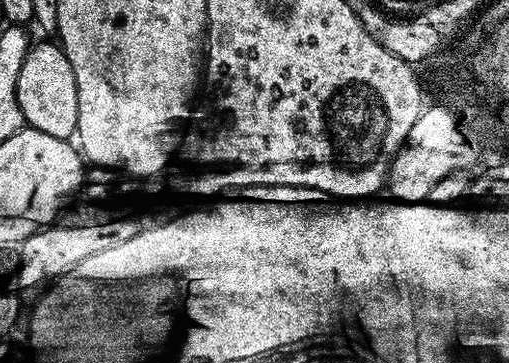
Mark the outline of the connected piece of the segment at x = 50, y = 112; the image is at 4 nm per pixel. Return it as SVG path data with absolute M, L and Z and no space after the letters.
M56 43L30 47L17 79L17 101L28 127L60 140L69 140L77 131L77 87L71 62Z

